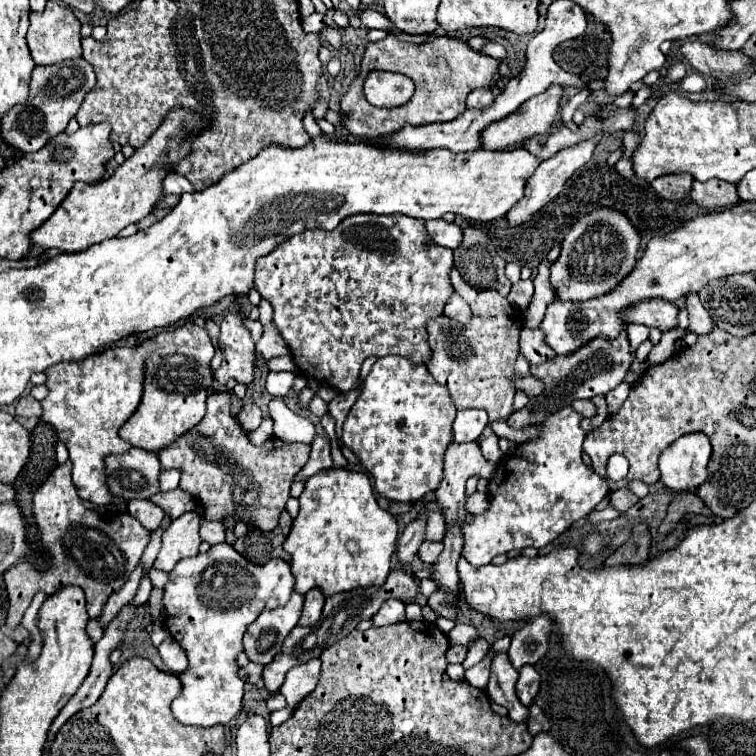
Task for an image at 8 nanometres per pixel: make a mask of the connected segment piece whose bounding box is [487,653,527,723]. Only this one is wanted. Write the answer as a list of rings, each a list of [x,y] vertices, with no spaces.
[[[497,653],[493,657],[493,663],[491,663],[491,679],[489,679],[489,685],[487,685],[487,691],[489,691],[489,697],[507,707],[509,711],[509,717],[517,723],[525,723],[527,721],[527,707],[521,705],[521,701],[517,699],[515,695],[515,683],[517,683],[517,669],[509,663],[507,659],[507,653]]]

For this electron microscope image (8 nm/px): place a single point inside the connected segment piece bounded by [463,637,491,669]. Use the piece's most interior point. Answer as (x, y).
(476, 651)

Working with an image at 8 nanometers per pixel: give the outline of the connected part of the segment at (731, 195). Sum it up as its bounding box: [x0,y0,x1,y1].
[689,179,739,211]

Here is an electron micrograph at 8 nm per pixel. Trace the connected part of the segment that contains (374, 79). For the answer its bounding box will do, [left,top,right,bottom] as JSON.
[365,71,413,107]

